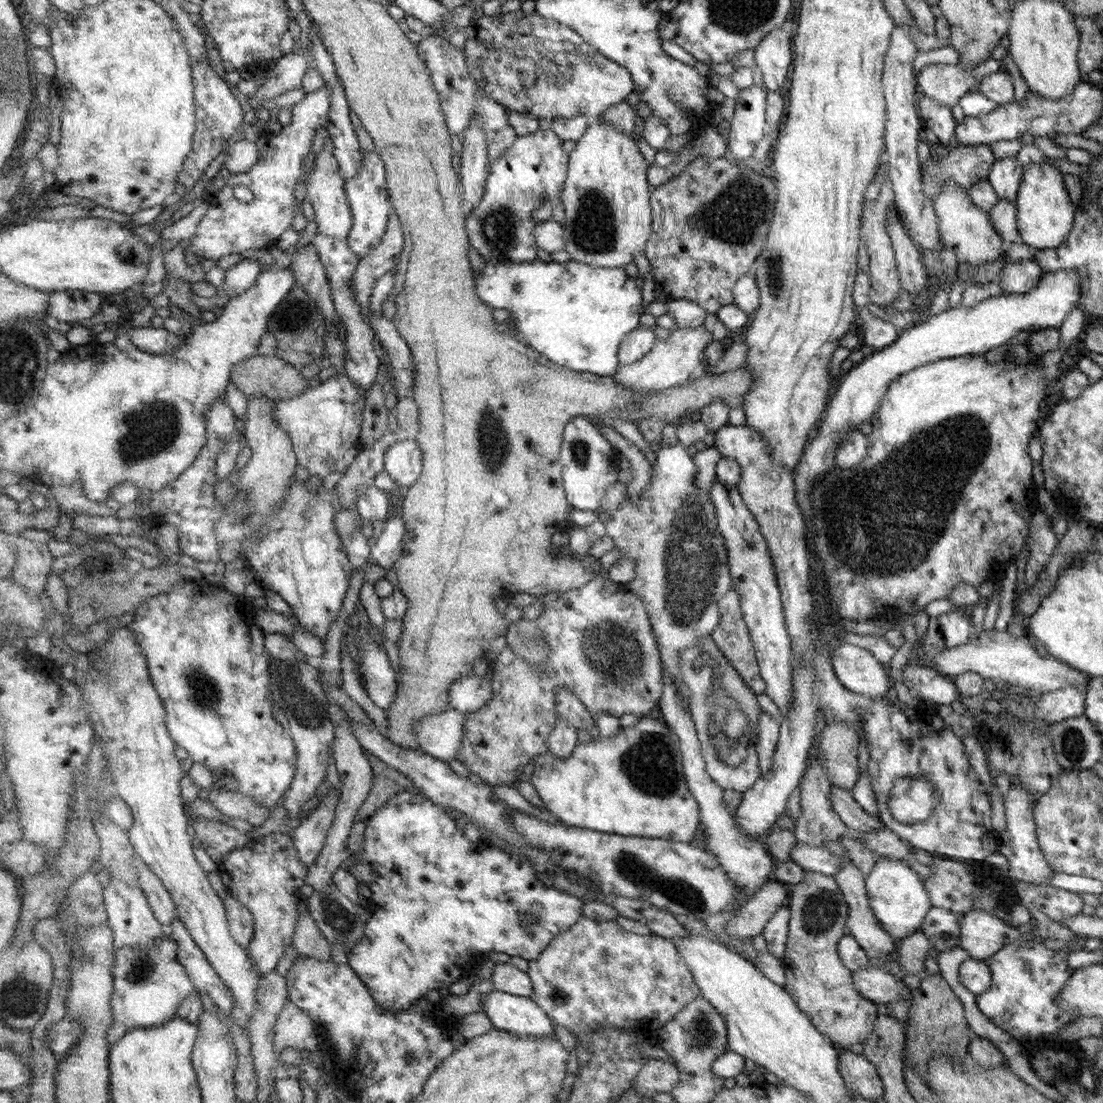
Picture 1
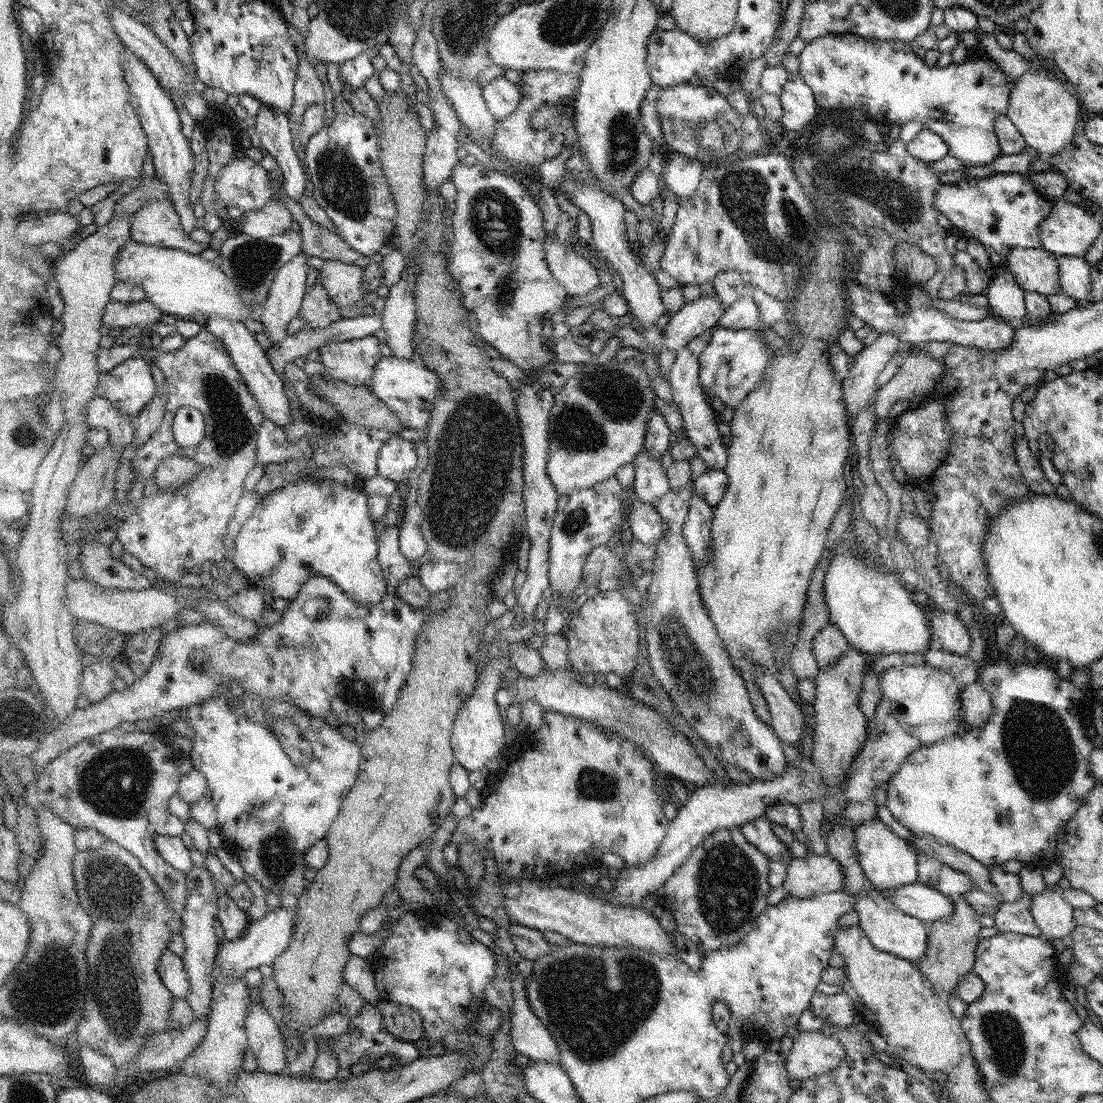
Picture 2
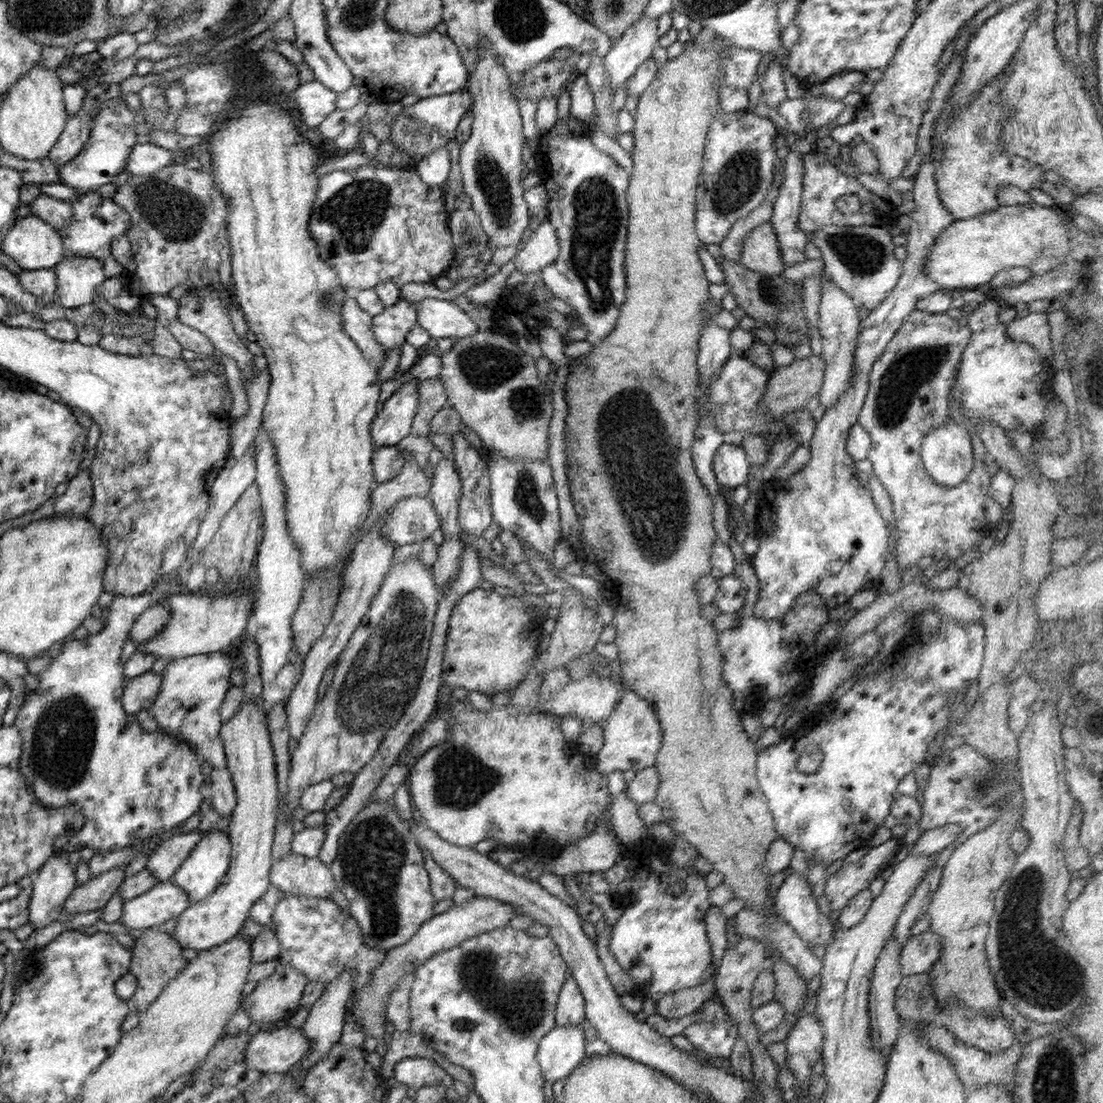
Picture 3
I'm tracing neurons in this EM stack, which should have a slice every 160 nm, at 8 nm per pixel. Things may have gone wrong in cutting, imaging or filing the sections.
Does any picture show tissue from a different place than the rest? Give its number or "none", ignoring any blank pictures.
none

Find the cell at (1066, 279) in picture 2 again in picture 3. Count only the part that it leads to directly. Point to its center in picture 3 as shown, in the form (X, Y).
(42, 284)

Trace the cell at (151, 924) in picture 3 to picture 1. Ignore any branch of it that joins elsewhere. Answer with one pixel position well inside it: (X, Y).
(981, 934)

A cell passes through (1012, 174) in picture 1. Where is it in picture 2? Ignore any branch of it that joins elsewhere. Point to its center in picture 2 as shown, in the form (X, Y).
(888, 81)

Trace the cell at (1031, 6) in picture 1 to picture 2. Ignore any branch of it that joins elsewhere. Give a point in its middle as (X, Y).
(1039, 107)

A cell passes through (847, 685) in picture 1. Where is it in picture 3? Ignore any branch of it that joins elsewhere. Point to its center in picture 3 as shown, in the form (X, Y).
(193, 690)

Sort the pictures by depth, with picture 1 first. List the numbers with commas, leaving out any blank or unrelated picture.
1, 3, 2

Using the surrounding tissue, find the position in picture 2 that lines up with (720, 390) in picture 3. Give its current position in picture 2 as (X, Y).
(394, 386)

